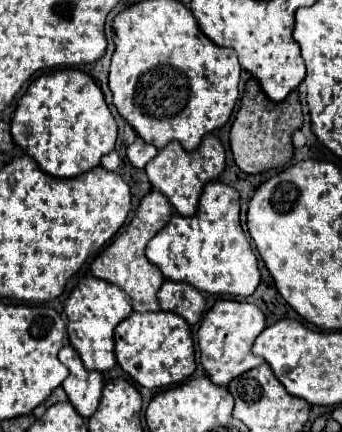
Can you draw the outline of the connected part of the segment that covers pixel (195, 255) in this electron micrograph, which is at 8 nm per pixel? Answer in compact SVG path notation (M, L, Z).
M209 182L201 194L199 208L193 216L183 218L179 214L173 214L169 224L155 234L155 238L149 240L145 248L145 256L151 264L155 264L167 280L173 282L187 282L195 286L199 292L209 294L231 294L231 296L251 296L255 288L261 282L257 256L251 250L251 244L241 228L239 222L239 192L227 184L221 182Z

